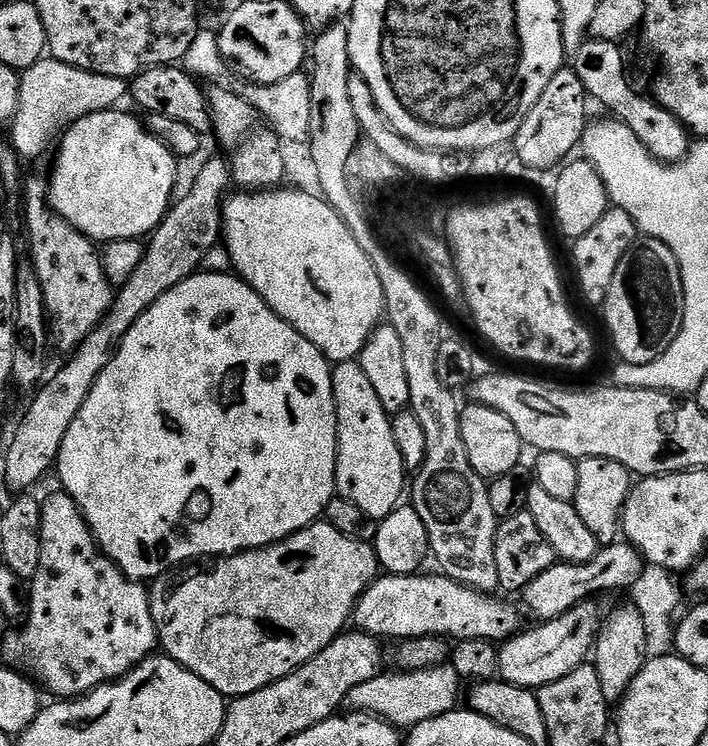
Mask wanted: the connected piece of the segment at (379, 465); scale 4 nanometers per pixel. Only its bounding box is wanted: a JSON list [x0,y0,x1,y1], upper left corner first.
[332,360,406,522]

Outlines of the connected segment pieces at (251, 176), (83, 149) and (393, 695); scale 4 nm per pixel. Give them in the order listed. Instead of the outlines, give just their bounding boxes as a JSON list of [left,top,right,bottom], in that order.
[[206,86,284,190],[49,111,178,242],[345,662,462,730]]

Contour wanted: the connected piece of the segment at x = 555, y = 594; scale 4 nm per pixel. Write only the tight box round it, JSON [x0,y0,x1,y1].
[522,540,646,620]

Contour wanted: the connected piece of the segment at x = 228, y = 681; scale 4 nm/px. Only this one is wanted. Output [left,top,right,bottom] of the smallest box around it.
[148,523,381,698]

